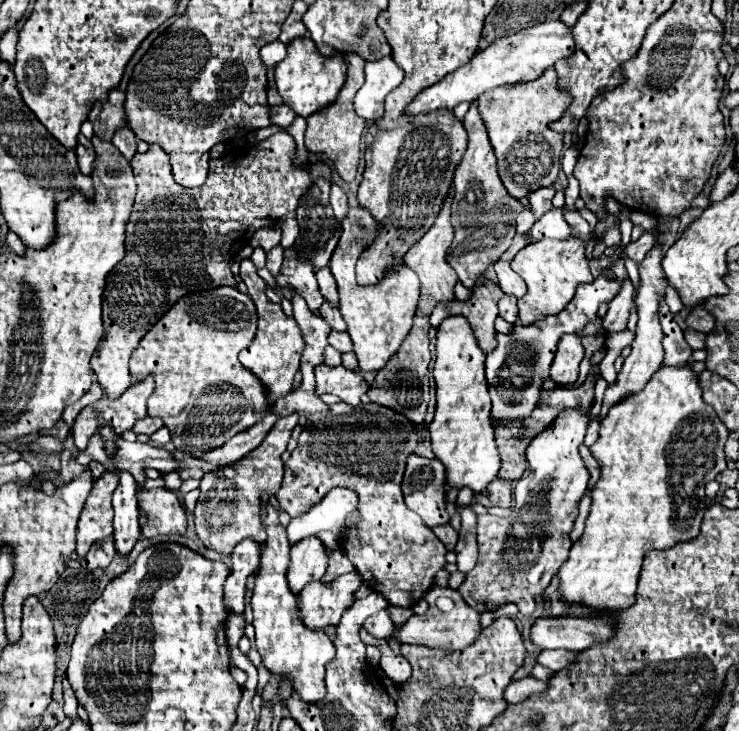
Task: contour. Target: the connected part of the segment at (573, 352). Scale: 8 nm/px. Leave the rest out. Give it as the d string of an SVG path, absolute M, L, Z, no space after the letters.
M564 334L556 350L556 358L550 366L550 378L560 386L574 384L578 378L578 366L582 358L584 358L584 348L580 344L580 336Z

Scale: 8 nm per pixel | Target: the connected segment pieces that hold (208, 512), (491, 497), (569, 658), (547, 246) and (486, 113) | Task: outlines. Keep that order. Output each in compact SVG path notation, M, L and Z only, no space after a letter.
M288 414L284 418L278 418L258 448L248 452L242 460L224 466L222 470L216 470L216 474L210 474L214 476L214 480L212 478L208 480L208 472L202 476L200 498L194 508L194 522L200 540L208 548L214 548L222 554L230 554L232 548L246 536L260 544L266 542L266 530L258 514L262 492L266 494L278 492L284 476L284 462L280 456L286 450L286 444L296 424L298 424L298 414Z
M492 480L488 484L486 492L474 494L474 502L482 504L482 506L502 506L508 508L510 506L510 494L512 494L512 486L508 480Z
M542 650L536 656L536 662L542 664L544 668L550 668L552 672L566 668L574 660L576 660L576 652L572 650Z
M568 236L564 240L530 242L516 254L512 268L524 278L528 286L528 292L518 300L522 324L532 324L548 314L558 314L572 300L578 284L594 280L584 254L584 240L578 236Z
M554 68L544 70L536 80L530 82L506 84L486 90L478 102L498 158L498 174L506 190L516 198L524 198L542 186L552 186L562 166L564 134L552 130L548 124L560 120L572 102L568 90L558 86Z

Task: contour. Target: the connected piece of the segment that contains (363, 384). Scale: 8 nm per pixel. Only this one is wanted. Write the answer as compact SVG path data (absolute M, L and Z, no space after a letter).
M318 364L314 368L316 372L316 394L336 394L340 396L342 402L358 406L360 404L360 396L368 390L368 382L352 370L346 370L344 366L326 366L326 364Z

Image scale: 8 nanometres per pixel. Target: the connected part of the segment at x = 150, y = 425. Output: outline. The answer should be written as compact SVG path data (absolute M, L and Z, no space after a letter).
M146 416L144 420L138 420L136 424L134 424L134 432L136 434L152 434L152 432L156 432L158 428L162 428L162 420L160 418L152 418L152 416Z

